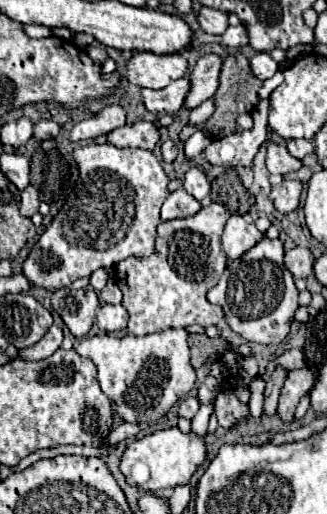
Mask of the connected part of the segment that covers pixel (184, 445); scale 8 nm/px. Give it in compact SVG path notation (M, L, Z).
M170 427L134 441L122 455L120 471L126 475L126 481L130 485L156 493L162 489L174 489L176 485L186 485L194 471L204 463L204 459L206 459L204 437L196 435L194 431L182 433L178 427Z

